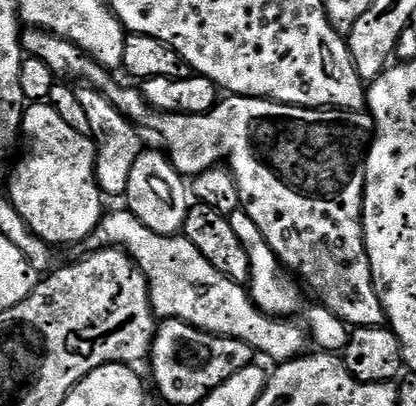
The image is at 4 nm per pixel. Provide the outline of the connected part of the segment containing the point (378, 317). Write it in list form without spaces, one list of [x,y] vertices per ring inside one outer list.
[[[28,28],[23,31],[22,45],[27,57],[50,64],[57,79],[81,78],[81,83],[104,94],[118,112],[127,116],[128,121],[149,126],[160,134],[163,149],[172,160],[172,167],[185,176],[195,176],[219,167],[223,158],[228,158],[227,169],[236,177],[240,204],[250,220],[258,224],[258,232],[270,244],[279,258],[281,266],[287,268],[305,287],[317,294],[319,305],[338,316],[349,328],[358,326],[383,326],[386,319],[382,300],[374,288],[374,276],[370,268],[370,256],[366,252],[364,239],[364,160],[366,138],[359,134],[345,115],[335,108],[309,108],[287,106],[271,102],[268,98],[241,98],[228,96],[215,106],[209,114],[166,114],[153,110],[143,93],[132,86],[116,82],[117,75],[98,65],[85,55],[70,40],[51,34],[48,30]]]

